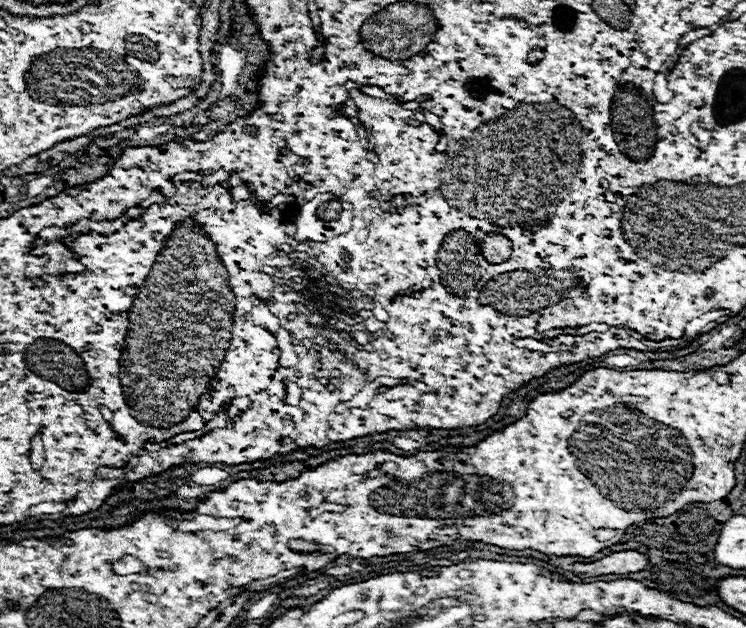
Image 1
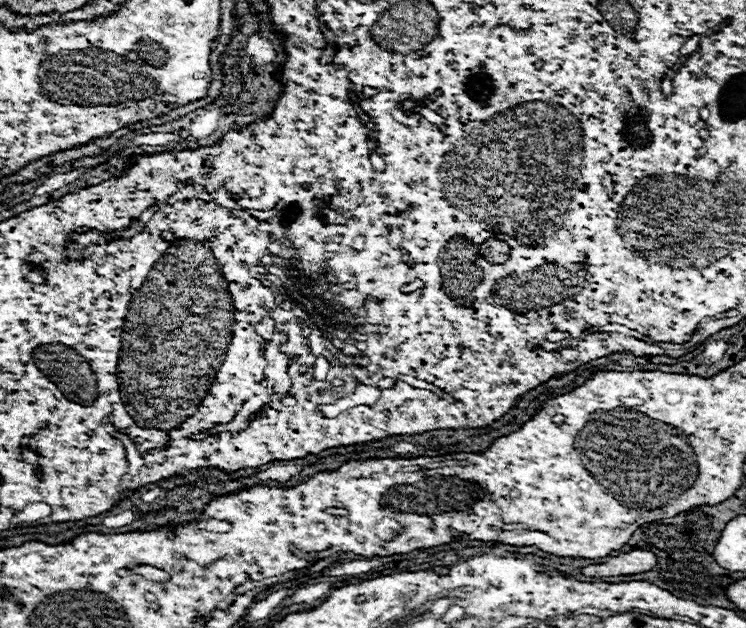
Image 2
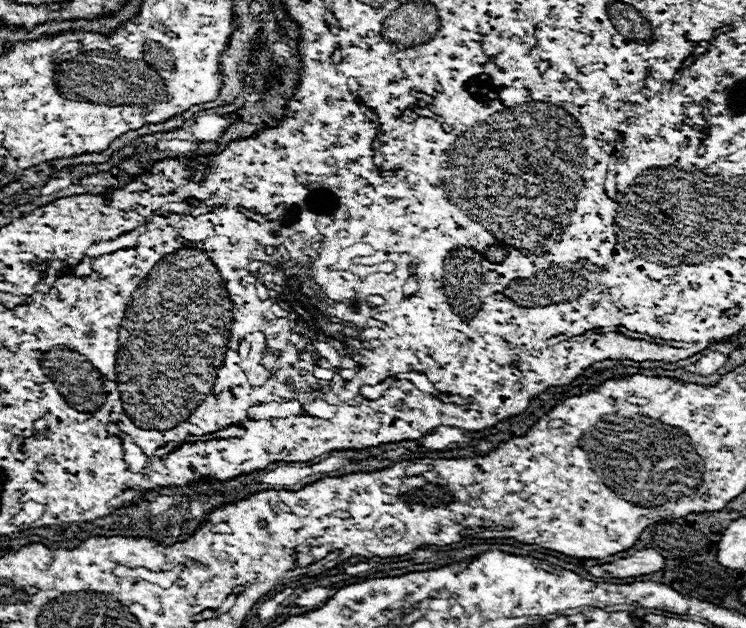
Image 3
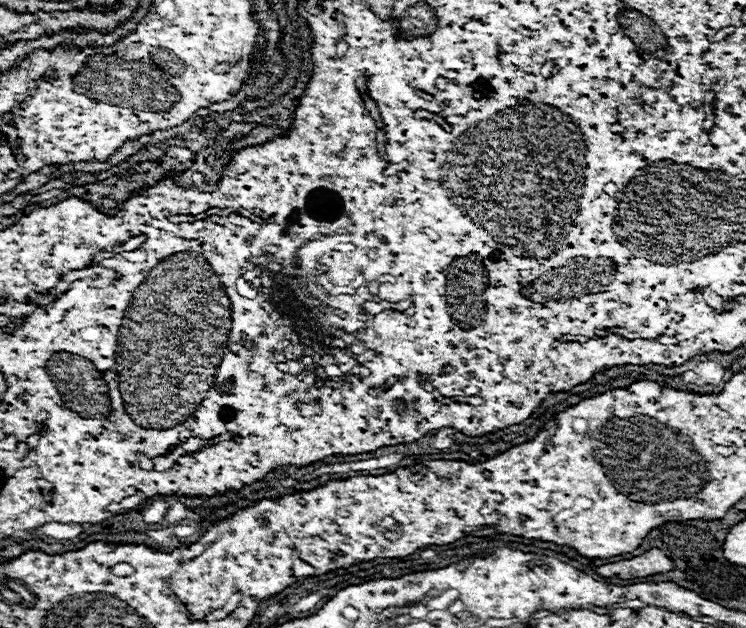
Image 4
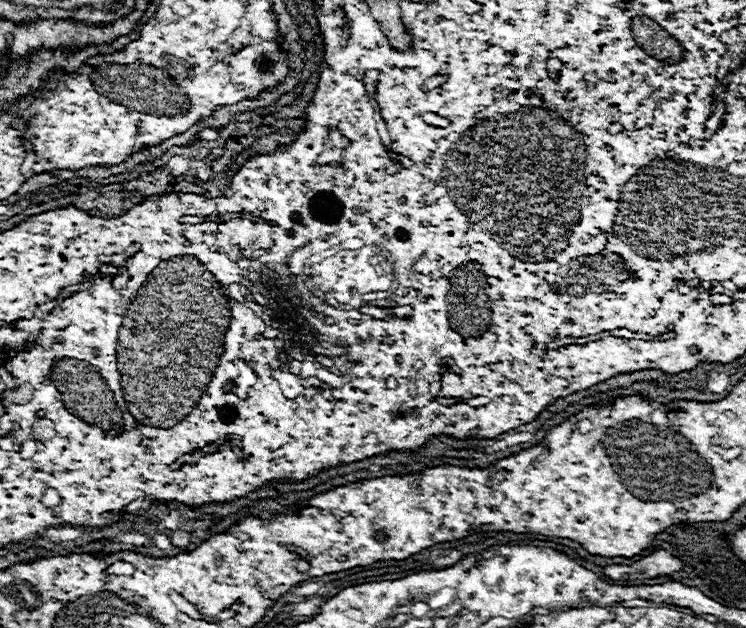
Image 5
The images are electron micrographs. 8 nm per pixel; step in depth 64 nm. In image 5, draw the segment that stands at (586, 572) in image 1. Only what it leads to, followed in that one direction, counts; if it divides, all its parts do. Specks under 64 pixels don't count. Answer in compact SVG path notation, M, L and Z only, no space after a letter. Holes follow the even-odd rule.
M656 550L628 566L612 564L604 568L604 574L612 580L642 580L642 578L656 578L664 574L672 574L680 570L684 564L676 560L676 556L668 554L666 550Z

